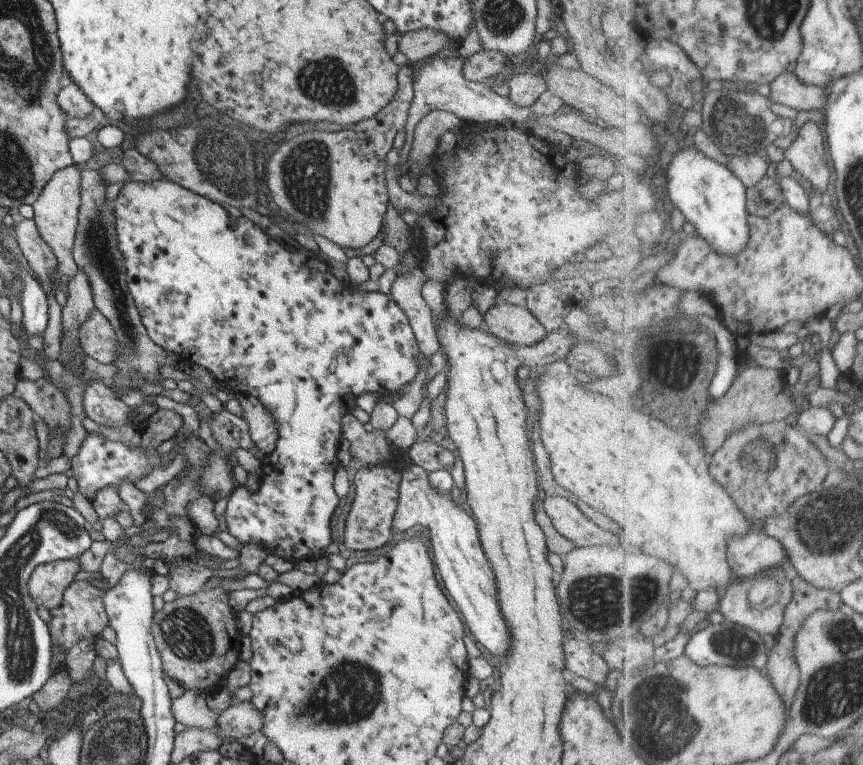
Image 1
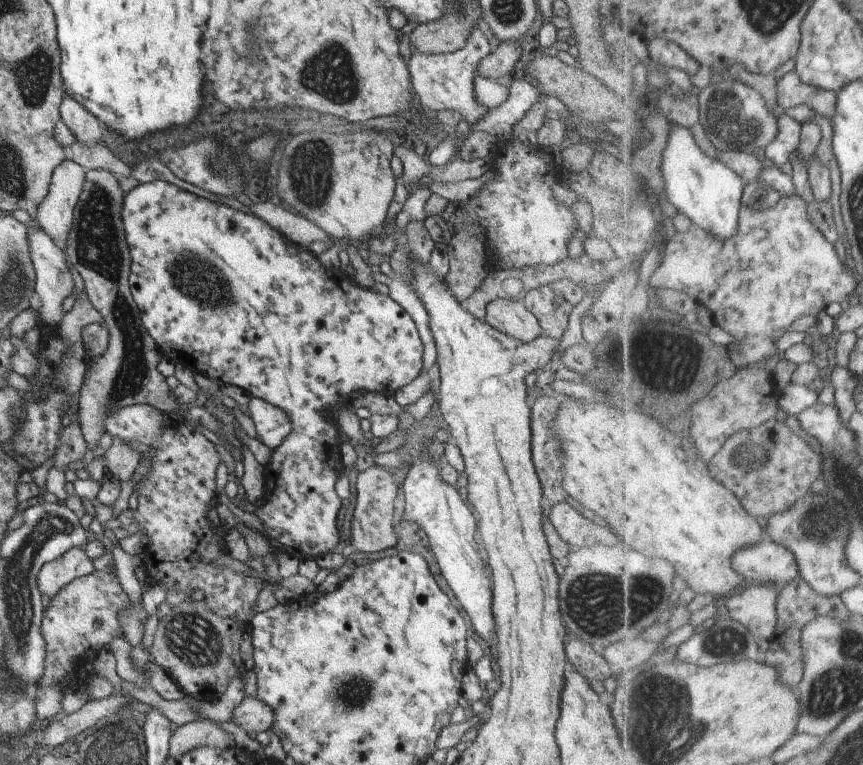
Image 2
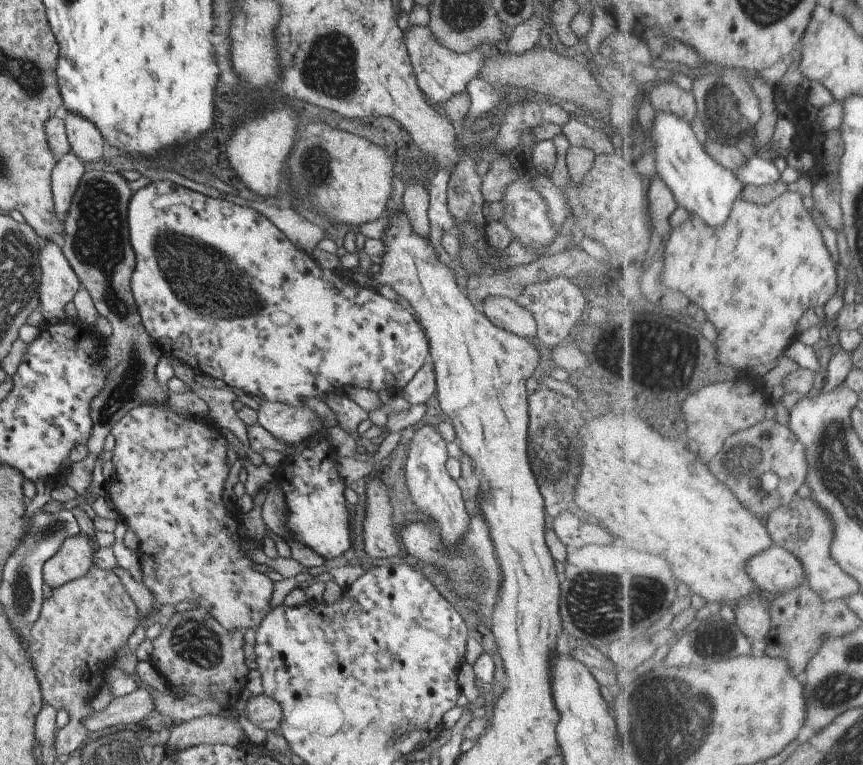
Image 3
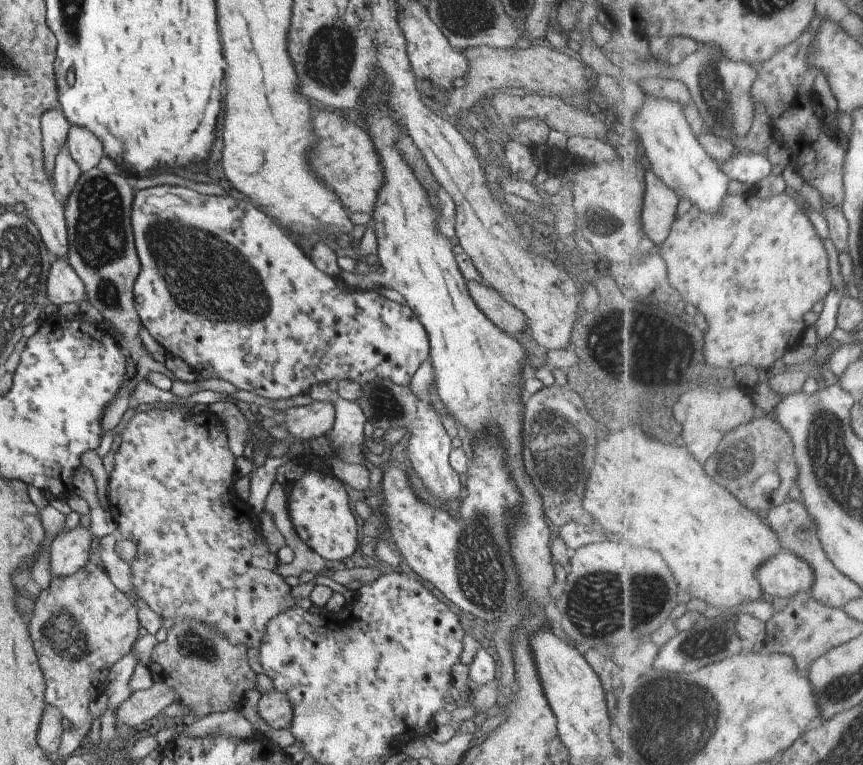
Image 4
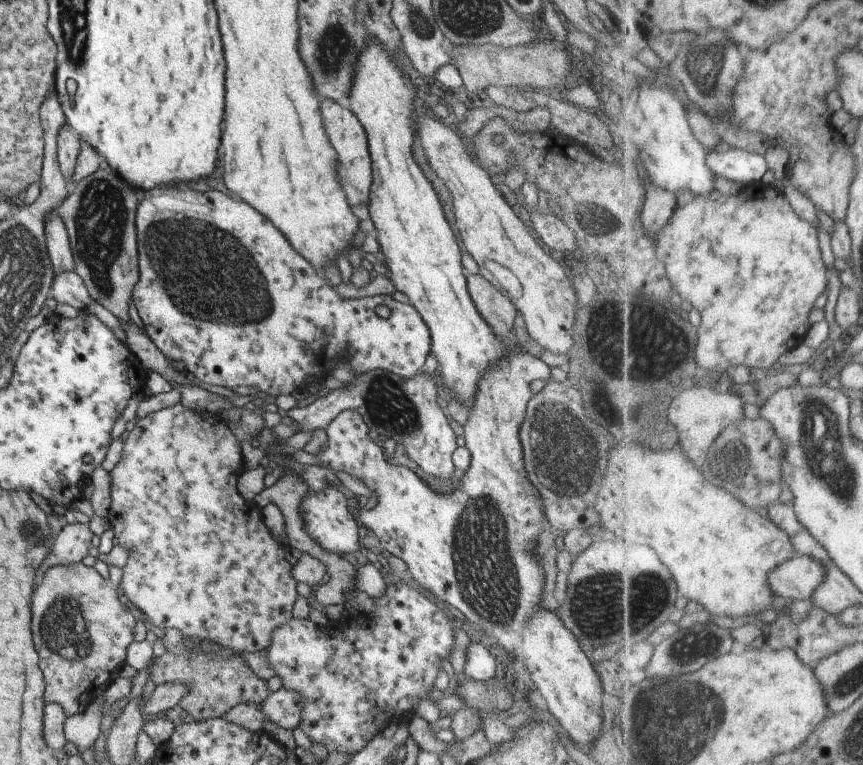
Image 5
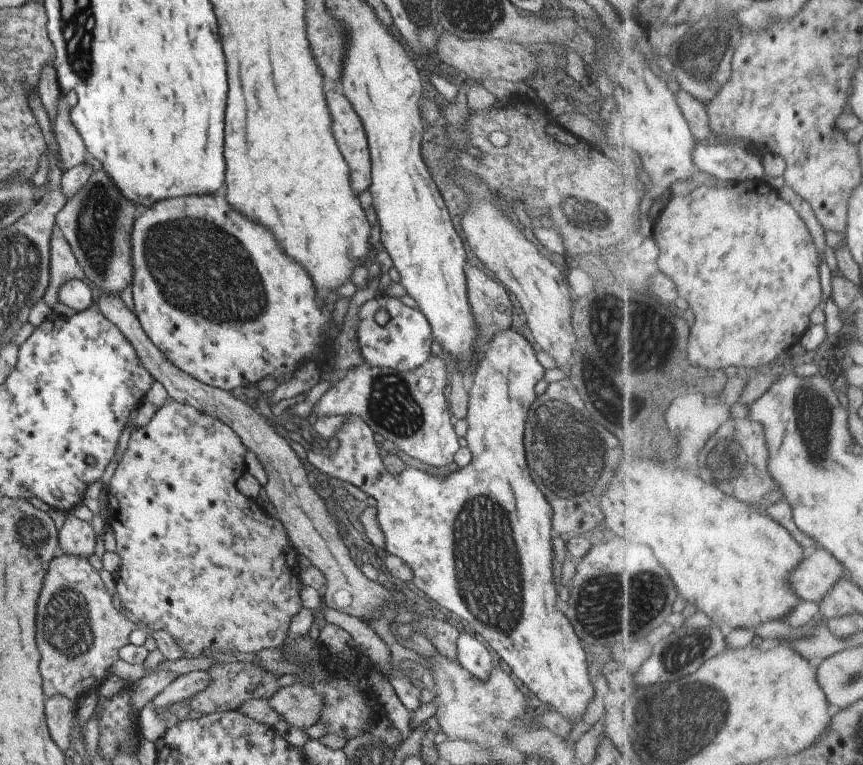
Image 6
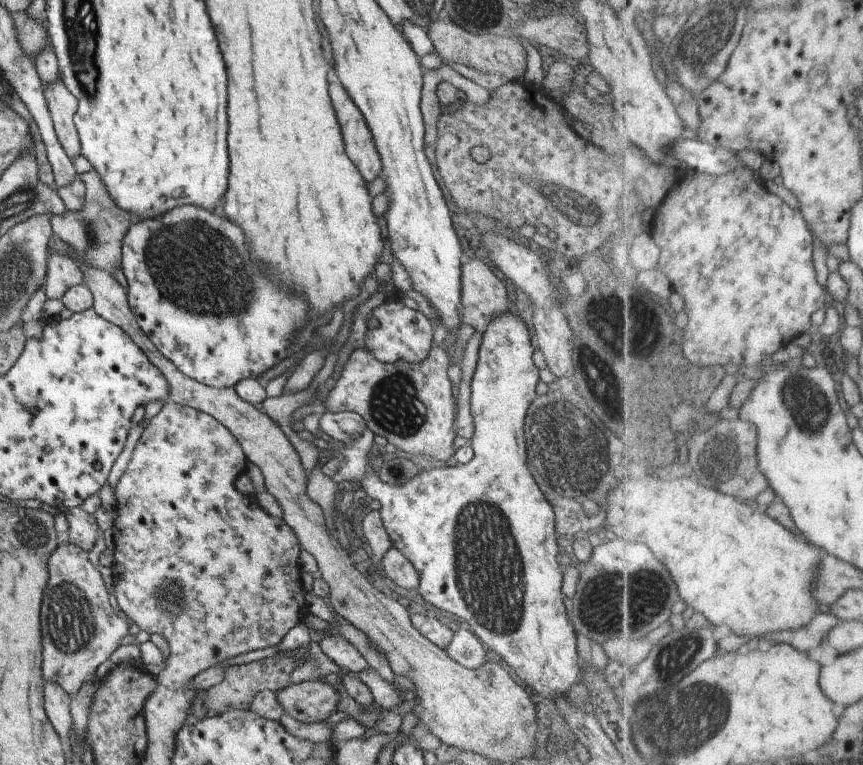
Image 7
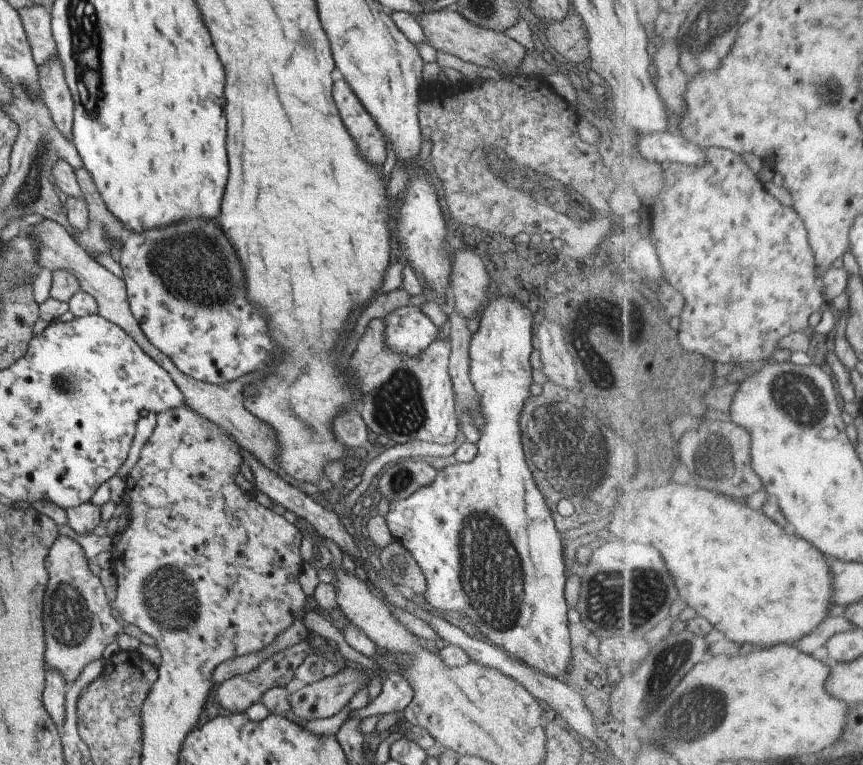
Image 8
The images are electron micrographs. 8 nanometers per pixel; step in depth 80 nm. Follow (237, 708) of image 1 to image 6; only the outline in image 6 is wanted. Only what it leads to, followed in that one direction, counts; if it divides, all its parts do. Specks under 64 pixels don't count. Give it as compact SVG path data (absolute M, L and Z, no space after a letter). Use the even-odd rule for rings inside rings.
M297 681L277 689L268 698L268 705L277 712L280 719L305 729L320 720L324 700L311 685Z

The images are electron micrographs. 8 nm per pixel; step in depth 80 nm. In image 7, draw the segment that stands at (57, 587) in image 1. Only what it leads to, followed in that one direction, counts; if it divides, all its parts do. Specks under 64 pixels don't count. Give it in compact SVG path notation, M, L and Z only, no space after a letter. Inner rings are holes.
M79 507L65 510L63 514L67 521L68 541L88 552L96 538L97 525L93 514L82 511Z

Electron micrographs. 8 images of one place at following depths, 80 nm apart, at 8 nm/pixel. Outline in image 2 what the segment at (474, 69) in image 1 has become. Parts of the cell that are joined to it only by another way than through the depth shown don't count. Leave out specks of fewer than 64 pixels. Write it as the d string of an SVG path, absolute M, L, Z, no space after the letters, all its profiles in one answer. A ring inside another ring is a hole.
M521 39L506 40L506 43L500 43L494 52L481 59L473 76L481 75L485 78L505 76L510 73L520 54Z

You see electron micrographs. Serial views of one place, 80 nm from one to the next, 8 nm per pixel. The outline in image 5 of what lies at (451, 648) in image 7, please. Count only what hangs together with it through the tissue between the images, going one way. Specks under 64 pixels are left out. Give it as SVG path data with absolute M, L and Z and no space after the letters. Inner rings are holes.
M471 640L464 650L464 663L461 673L467 679L486 682L493 677L495 662L491 654L481 645Z

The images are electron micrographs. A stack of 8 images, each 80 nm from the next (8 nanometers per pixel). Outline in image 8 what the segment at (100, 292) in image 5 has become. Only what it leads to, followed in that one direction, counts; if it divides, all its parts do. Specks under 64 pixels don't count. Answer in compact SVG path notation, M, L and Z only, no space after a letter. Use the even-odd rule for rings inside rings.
M83 167L73 169L77 184L81 189L88 212L88 229L73 234L76 243L88 252L110 252L110 244L117 239L122 240L124 229L122 224L105 208L100 194L89 173Z

